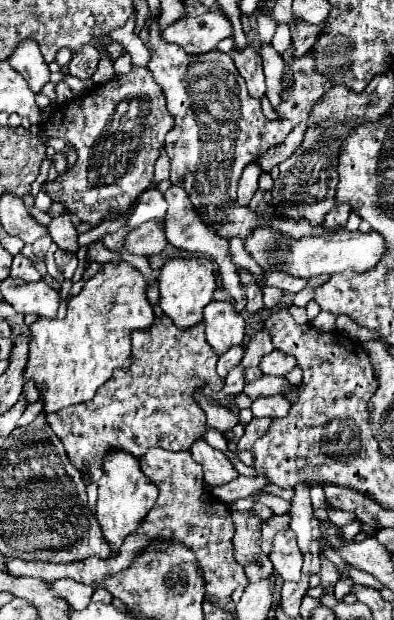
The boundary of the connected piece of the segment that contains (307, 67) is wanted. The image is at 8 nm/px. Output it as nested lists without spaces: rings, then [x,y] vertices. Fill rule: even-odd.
[[[289,48],[283,58],[285,62],[293,64],[293,88],[289,94],[281,94],[281,106],[277,108],[277,114],[293,124],[307,122],[311,104],[331,88],[331,82],[315,72],[311,58],[293,60],[293,48]]]

